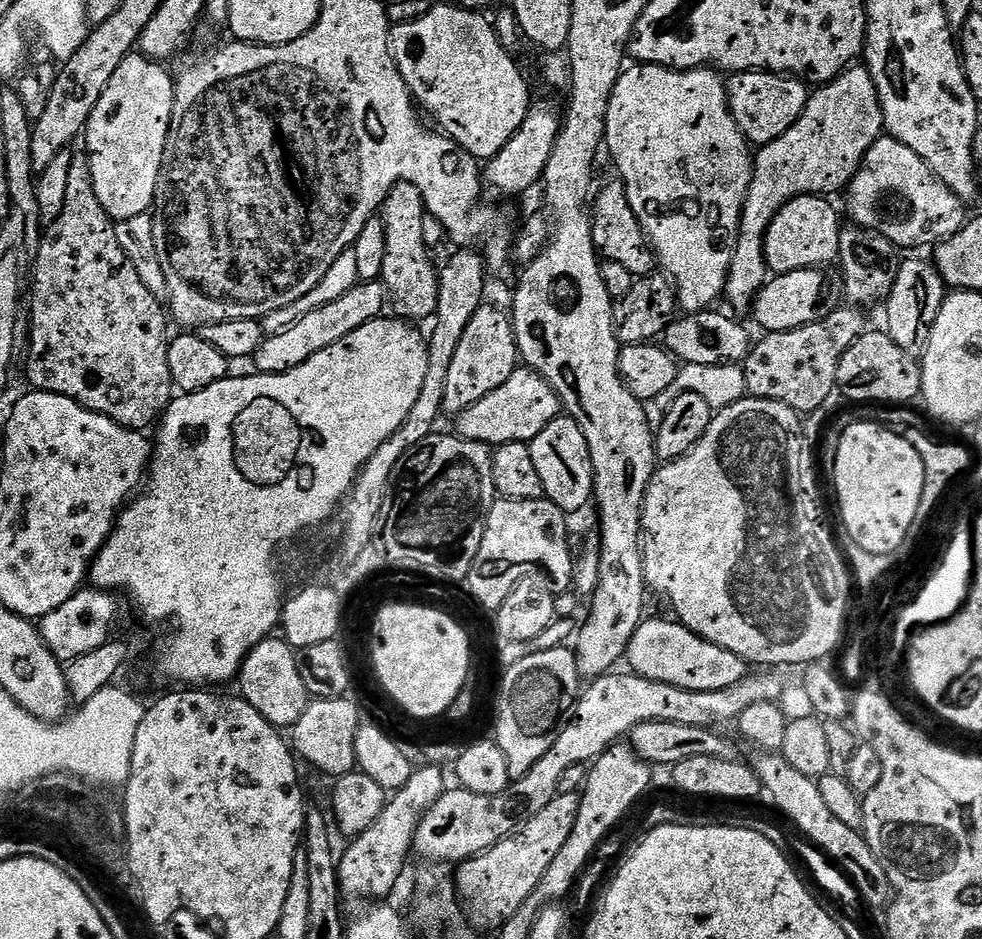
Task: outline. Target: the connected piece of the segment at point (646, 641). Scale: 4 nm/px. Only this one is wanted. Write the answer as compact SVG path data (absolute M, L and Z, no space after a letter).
M645 618L641 620L638 630L628 643L626 653L626 664L631 671L642 678L650 678L650 682L666 682L670 686L678 686L682 690L691 692L713 692L714 690L730 690L730 686L738 686L746 677L746 662L734 650L726 650L698 634L694 634L685 624L677 622L675 619L651 620Z

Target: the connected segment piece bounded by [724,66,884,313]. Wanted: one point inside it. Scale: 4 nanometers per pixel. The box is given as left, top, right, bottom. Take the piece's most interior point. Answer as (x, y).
(820, 154)

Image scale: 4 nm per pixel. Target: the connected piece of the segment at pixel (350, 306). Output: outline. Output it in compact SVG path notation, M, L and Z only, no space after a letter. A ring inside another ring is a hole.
M383 279L360 280L349 292L342 294L342 298L334 298L334 302L318 306L318 310L310 310L310 314L298 318L298 322L294 322L294 326L290 326L285 332L265 336L256 353L250 358L250 364L253 364L256 367L253 369L262 376L294 370L294 366L302 366L306 358L314 358L318 350L326 350L326 346L342 342L346 334L354 334L358 326L366 326L366 322L381 319L388 303L388 292L384 289Z

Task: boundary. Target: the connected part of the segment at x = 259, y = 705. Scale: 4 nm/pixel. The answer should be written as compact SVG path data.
M283 638L263 640L250 650L240 668L239 684L238 692L242 699L250 702L250 706L254 706L254 710L258 710L258 714L262 714L262 718L277 730L291 730L298 718L302 718L310 699L306 682L302 682L302 674L298 674L296 652Z

